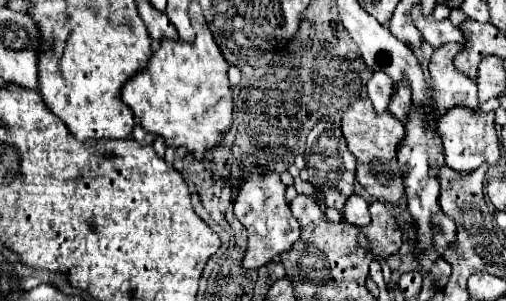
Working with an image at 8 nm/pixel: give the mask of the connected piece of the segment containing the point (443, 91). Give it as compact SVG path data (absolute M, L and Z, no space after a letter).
M446 43L440 49L434 49L430 57L430 93L436 113L446 113L446 109L454 105L478 109L476 81L454 67L454 57L460 49L458 43Z

